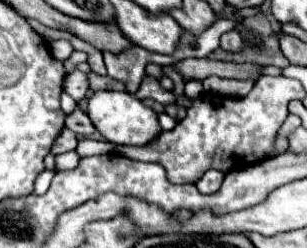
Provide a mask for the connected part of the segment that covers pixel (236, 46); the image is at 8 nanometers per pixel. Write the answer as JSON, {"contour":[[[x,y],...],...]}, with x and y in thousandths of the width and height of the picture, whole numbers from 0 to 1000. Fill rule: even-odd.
{"contour":[[[746,125],[720,149],[720,198],[733,206],[752,206],[752,214],[779,214],[792,198],[792,157],[779,141],[779,125]]]}

